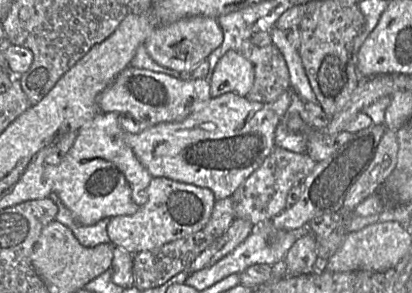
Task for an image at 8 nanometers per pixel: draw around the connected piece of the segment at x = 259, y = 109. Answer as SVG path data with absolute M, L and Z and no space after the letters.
M290 91L283 93L278 99L271 103L254 102L248 100L245 96L239 96L235 93L225 93L215 98L210 98L204 105L196 109L188 117L180 122L173 123L159 123L157 125L146 128L137 134L123 133L123 142L133 151L134 155L142 166L149 172L152 178L164 177L174 181L192 184L201 188L210 189L216 200L231 197L237 190L237 187L252 173L254 172L266 157L271 153L275 147L275 130L284 114L287 112L291 103Z

